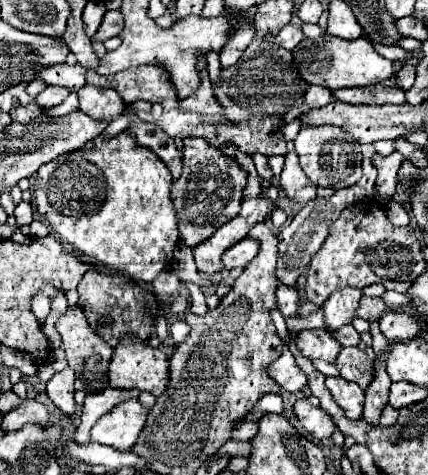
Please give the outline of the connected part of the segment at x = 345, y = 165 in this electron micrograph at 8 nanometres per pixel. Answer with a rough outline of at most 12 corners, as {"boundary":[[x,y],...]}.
{"boundary":[[303,126],[299,164],[323,188],[361,178],[361,156],[337,126]]}

